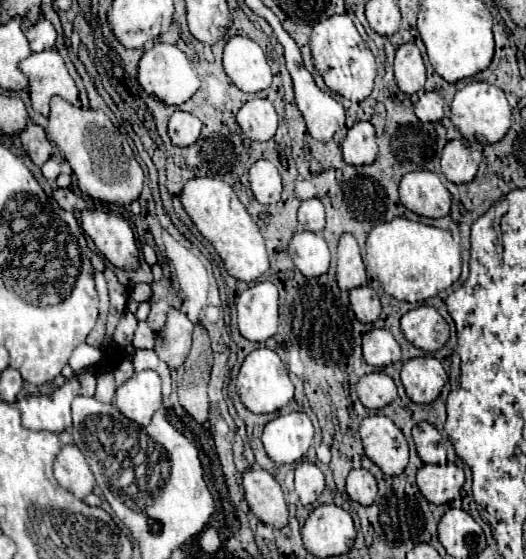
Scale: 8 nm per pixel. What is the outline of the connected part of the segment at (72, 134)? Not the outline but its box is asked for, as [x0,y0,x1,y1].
[46,97,144,205]

